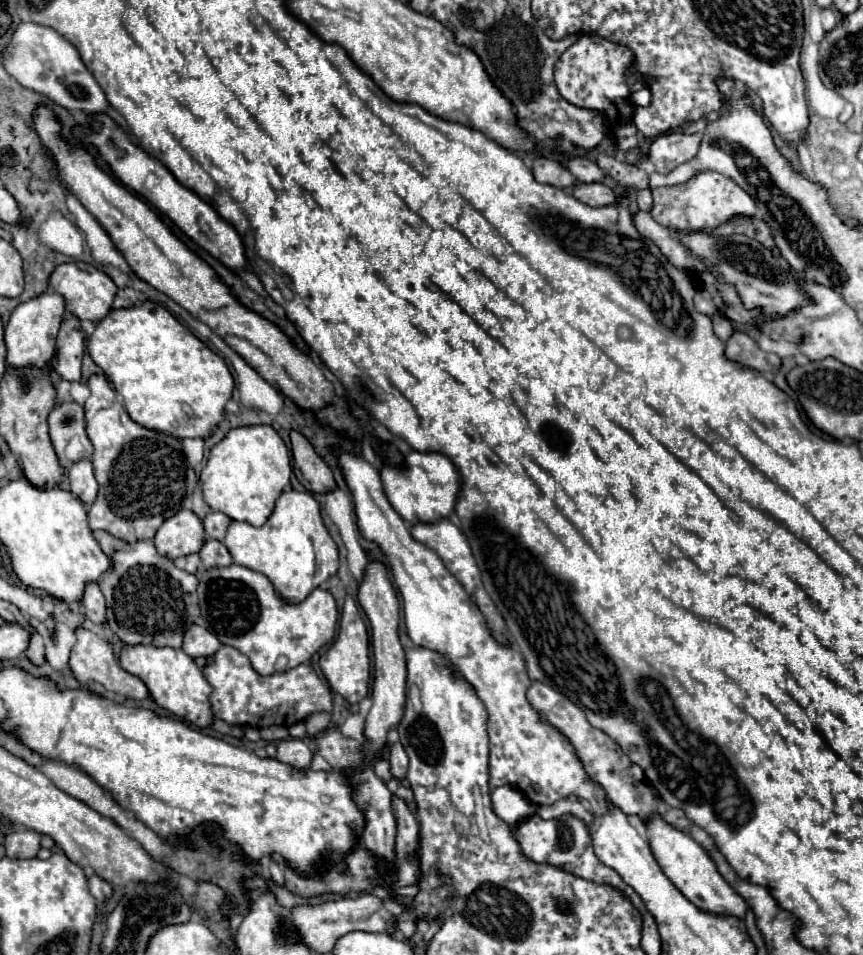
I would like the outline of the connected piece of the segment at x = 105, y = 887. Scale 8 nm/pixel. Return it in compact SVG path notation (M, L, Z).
M92 875L92 877L88 879L88 885L90 885L90 893L92 893L98 901L108 901L108 899L112 897L112 893L114 893L112 885L106 883L104 879L100 879L98 875Z

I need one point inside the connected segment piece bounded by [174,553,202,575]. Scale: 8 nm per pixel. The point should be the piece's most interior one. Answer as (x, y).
(190, 563)

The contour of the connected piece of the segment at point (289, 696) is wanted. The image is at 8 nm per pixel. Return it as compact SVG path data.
M220 647L214 655L214 661L202 669L202 675L212 687L210 707L214 717L226 721L228 725L242 727L270 727L282 725L290 727L298 721L304 721L308 715L318 711L332 711L332 693L330 687L316 675L310 663L298 665L284 673L258 675L248 657L234 647Z

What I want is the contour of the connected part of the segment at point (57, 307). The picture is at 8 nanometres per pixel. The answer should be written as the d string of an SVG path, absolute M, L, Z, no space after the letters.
M46 291L28 301L22 301L14 309L14 313L4 329L4 339L6 339L6 347L8 347L6 361L12 367L30 367L30 365L44 367L44 365L48 365L54 359L56 335L58 335L64 311L66 311L64 297L54 291Z

